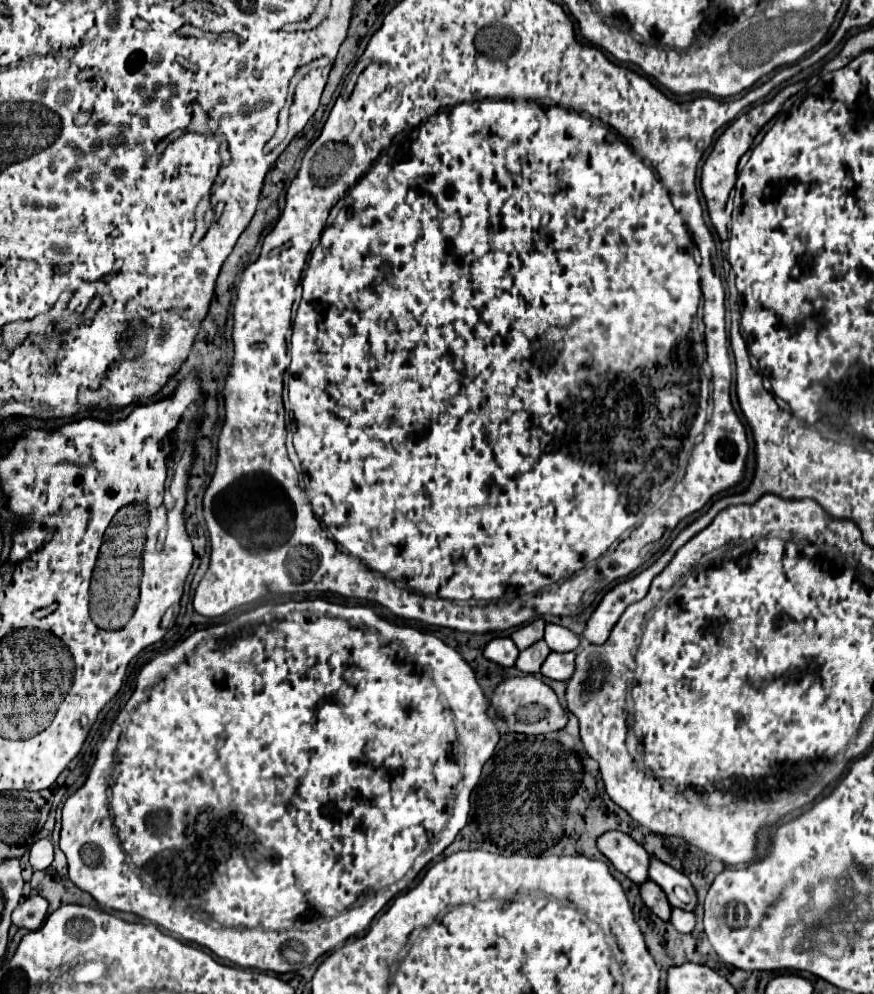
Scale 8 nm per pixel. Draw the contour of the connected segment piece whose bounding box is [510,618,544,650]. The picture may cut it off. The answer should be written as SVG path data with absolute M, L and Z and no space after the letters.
M536 618L536 620L532 620L530 624L524 624L524 626L516 628L510 638L512 638L514 644L518 646L518 650L522 650L522 648L526 648L528 644L534 644L536 640L540 640L542 636L544 636L544 620L542 620L542 618Z

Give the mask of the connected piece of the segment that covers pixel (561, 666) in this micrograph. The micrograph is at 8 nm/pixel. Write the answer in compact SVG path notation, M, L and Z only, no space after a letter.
M550 652L540 666L540 674L552 680L568 680L574 670L574 652Z

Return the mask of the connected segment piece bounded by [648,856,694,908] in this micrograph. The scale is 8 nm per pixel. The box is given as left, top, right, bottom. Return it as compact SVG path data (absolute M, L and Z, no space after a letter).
M650 856L650 864L648 864L648 876L650 876L650 880L654 880L664 892L666 892L666 896L668 896L668 900L670 900L670 904L672 906L678 906L678 908L688 908L682 900L678 900L676 898L676 894L674 894L674 886L682 886L684 890L688 890L688 894L692 896L692 884L690 884L690 880L682 874L682 872L678 872L678 870L674 870L672 866L668 866L668 864L664 864L662 860L658 860L658 858L654 858L654 856Z

